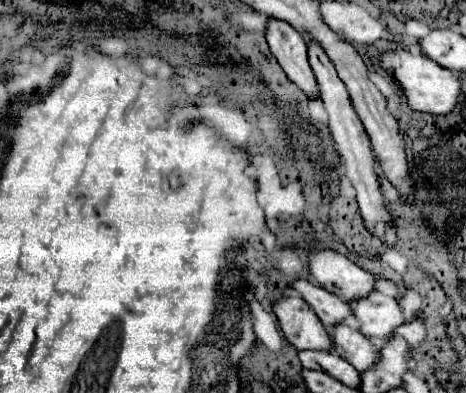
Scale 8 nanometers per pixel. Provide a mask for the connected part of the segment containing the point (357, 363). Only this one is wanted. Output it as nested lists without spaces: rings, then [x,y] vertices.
[[[340,324],[330,332],[334,350],[340,358],[350,362],[358,372],[366,372],[376,366],[380,360],[380,350],[370,344],[368,338],[364,338],[362,332],[348,328],[346,324]]]

